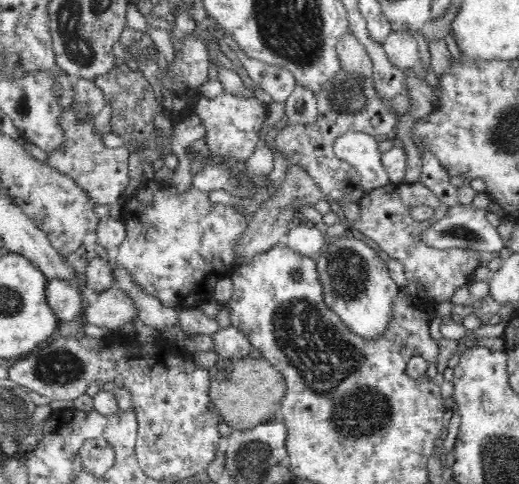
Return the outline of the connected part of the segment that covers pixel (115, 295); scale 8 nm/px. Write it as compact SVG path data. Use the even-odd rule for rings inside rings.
M111 286L108 290L99 293L96 302L85 306L81 316L83 321L77 330L83 332L86 324L93 324L103 327L106 331L109 328L114 331L137 316L132 299L115 286Z

